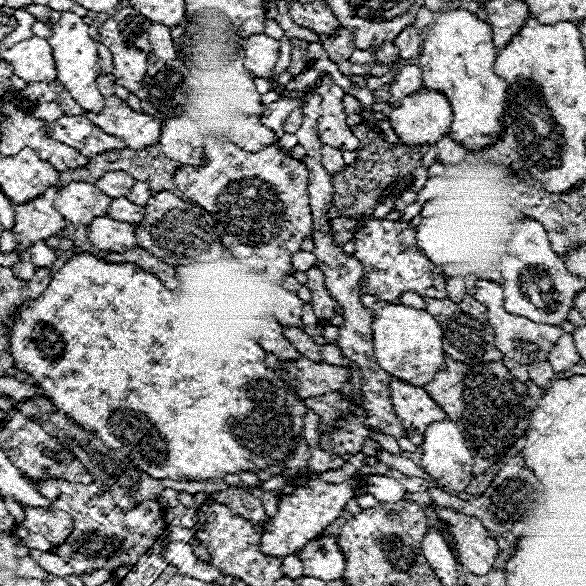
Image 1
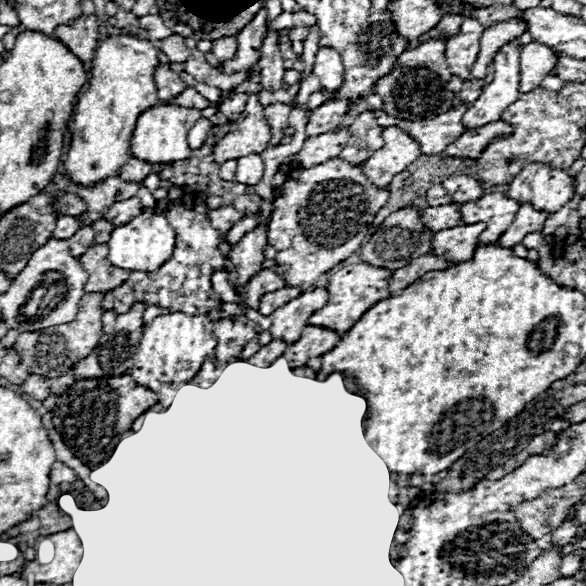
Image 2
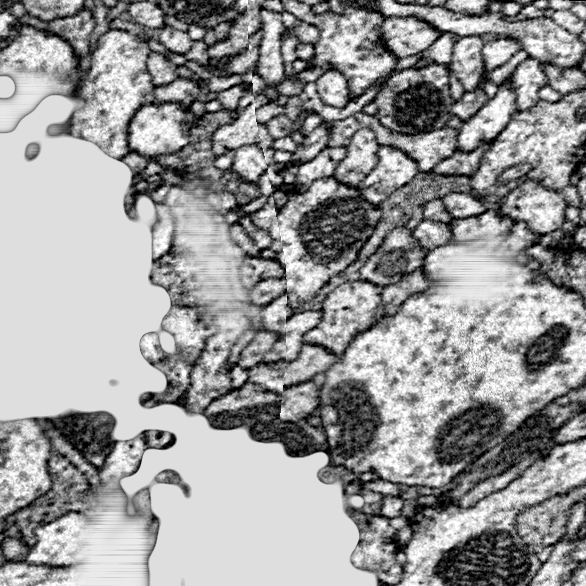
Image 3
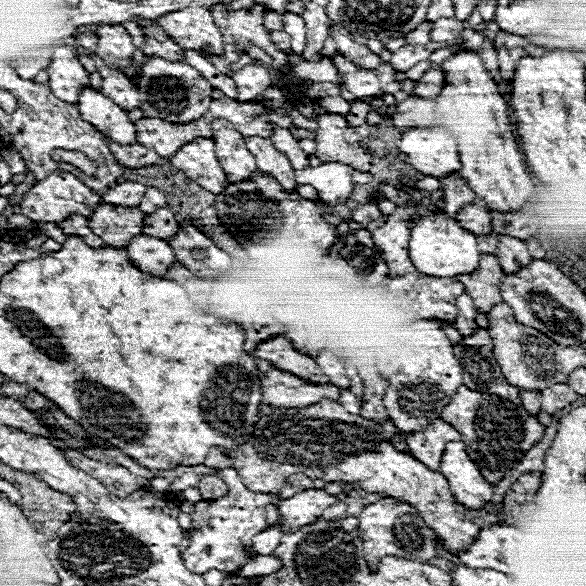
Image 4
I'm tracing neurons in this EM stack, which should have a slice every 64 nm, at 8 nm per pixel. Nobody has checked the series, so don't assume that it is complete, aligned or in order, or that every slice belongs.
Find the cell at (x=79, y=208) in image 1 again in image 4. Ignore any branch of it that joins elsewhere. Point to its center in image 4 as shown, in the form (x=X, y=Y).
(x=115, y=225)

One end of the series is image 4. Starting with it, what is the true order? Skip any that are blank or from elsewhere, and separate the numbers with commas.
4, 3, 2, 1

